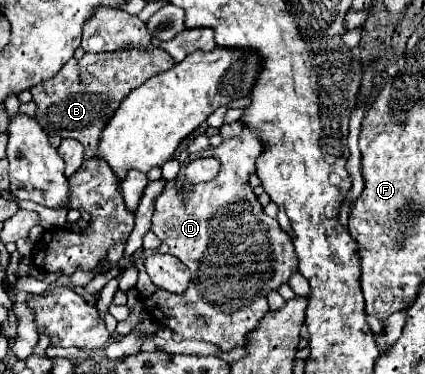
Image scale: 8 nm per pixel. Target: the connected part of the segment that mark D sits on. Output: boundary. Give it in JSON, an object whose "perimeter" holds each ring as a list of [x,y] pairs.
{"perimeter":[[[245,128],[237,138],[223,140],[221,146],[217,148],[211,146],[207,152],[201,154],[201,156],[213,156],[221,162],[221,172],[215,180],[207,184],[187,184],[183,170],[189,162],[185,162],[181,164],[181,172],[177,178],[183,182],[183,188],[177,190],[175,182],[167,182],[163,192],[157,196],[151,232],[161,238],[161,246],[157,252],[169,252],[177,256],[191,270],[191,284],[183,296],[161,292],[161,288],[157,288],[151,282],[151,278],[145,272],[145,266],[141,264],[145,254],[137,260],[137,268],[139,268],[137,290],[141,302],[145,304],[145,308],[151,310],[155,320],[167,326],[169,330],[179,332],[183,338],[211,342],[219,346],[223,352],[247,344],[247,334],[255,330],[255,324],[259,324],[259,320],[267,312],[267,294],[271,290],[279,290],[281,284],[287,284],[291,274],[297,272],[297,264],[299,264],[295,256],[295,248],[291,244],[291,236],[279,228],[279,222],[275,218],[265,216],[263,206],[257,202],[257,196],[247,182],[249,172],[255,172],[255,160],[261,152],[263,152],[263,144],[257,140],[257,134]]]}

